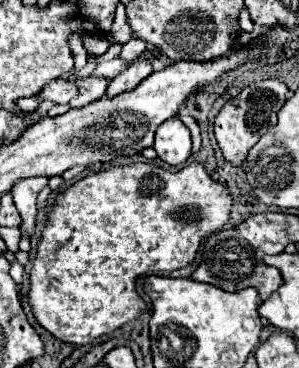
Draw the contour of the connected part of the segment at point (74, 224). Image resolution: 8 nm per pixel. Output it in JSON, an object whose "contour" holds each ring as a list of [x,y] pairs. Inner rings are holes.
{"contour":[[[138,162],[80,178],[56,196],[46,214],[28,290],[28,302],[36,322],[60,342],[74,346],[86,346],[118,330],[146,310],[146,304],[136,292],[136,278],[188,266],[202,238],[214,234],[228,222],[230,208],[232,198],[228,188],[214,182],[198,162],[180,170],[166,170],[154,162]]]}

